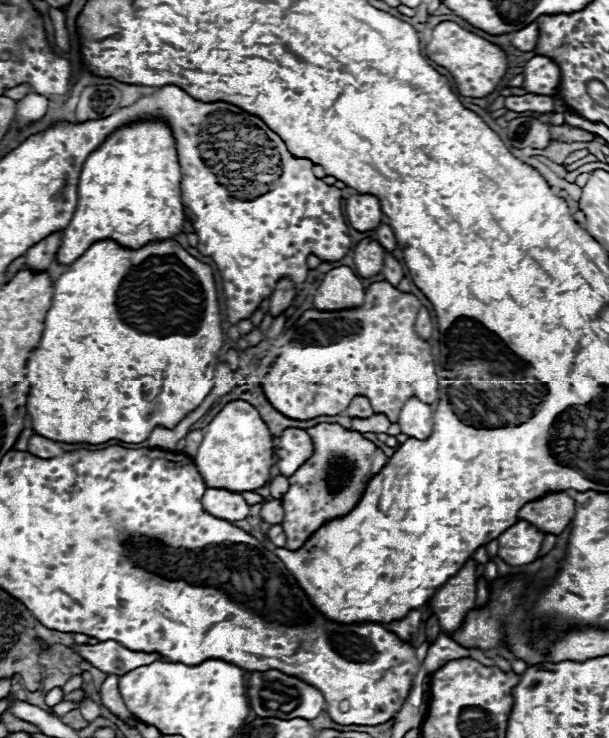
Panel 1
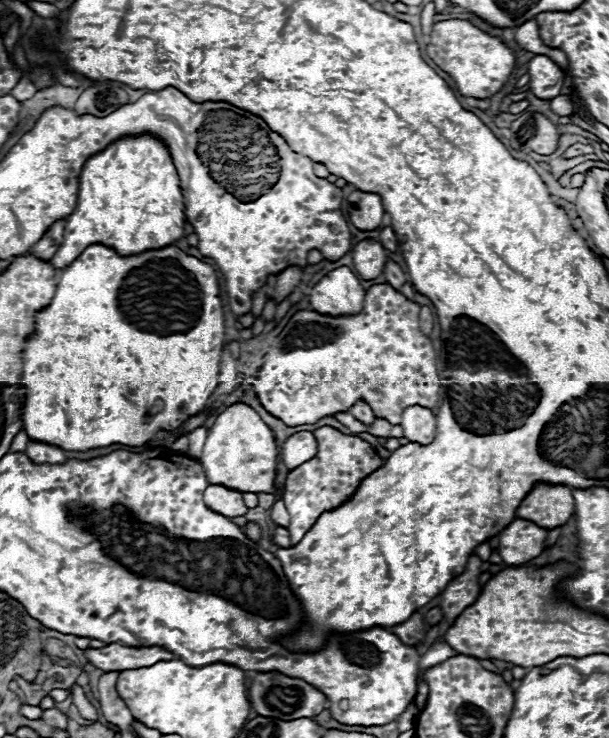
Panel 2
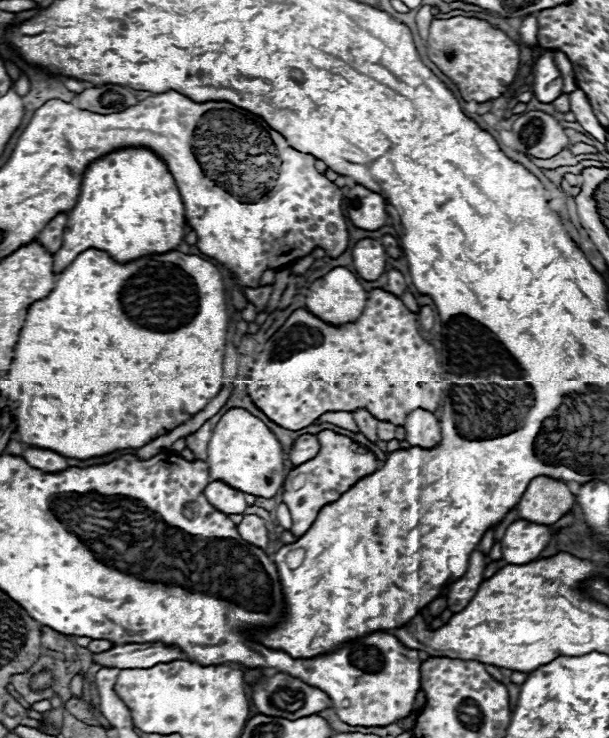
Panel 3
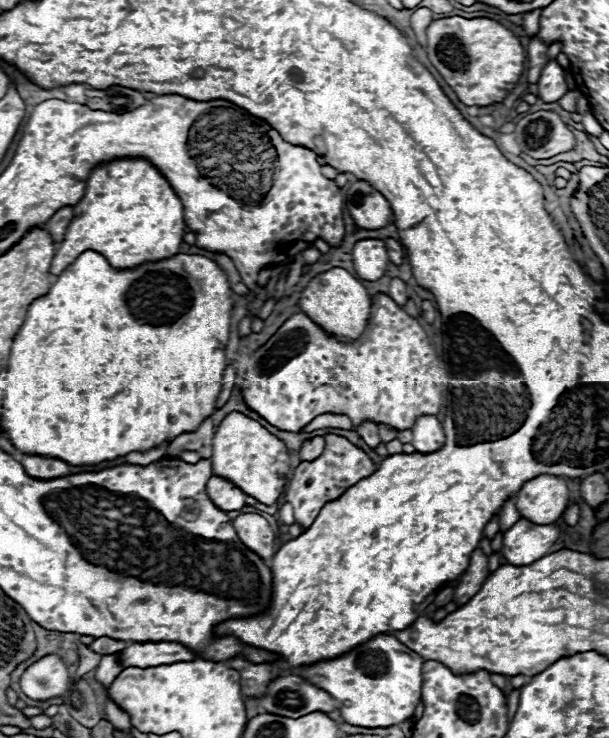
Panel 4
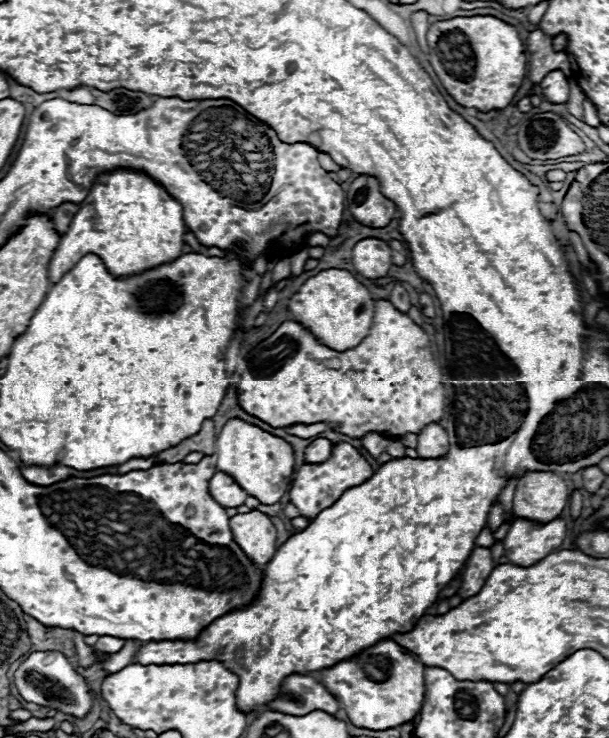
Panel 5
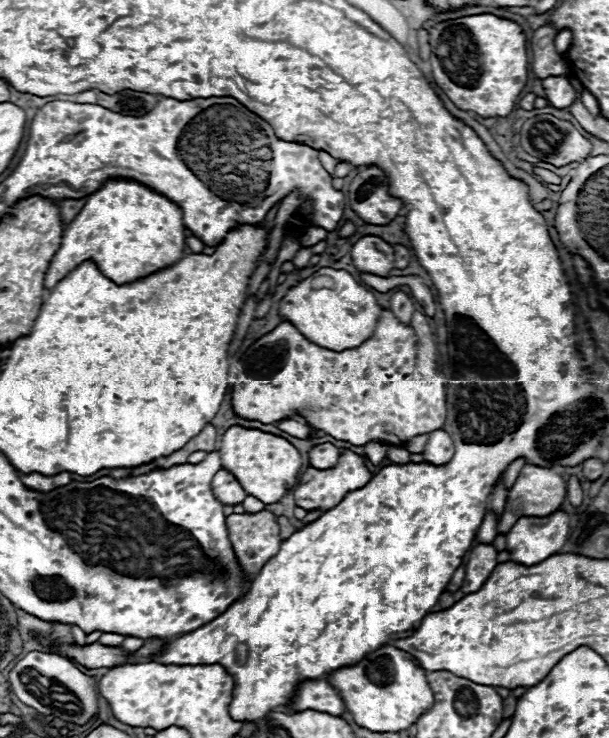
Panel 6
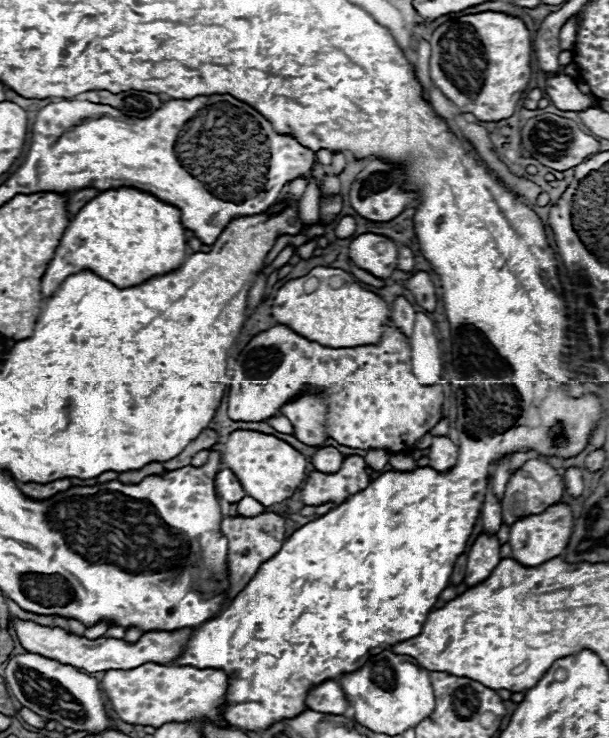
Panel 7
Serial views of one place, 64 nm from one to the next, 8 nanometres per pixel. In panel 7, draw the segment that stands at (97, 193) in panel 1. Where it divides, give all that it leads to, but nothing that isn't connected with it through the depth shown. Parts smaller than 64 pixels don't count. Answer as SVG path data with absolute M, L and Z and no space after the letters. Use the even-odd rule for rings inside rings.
M120 186L100 192L68 224L54 258L42 276L42 294L50 298L66 276L90 268L118 288L172 272L186 258L186 236L180 210L156 196Z

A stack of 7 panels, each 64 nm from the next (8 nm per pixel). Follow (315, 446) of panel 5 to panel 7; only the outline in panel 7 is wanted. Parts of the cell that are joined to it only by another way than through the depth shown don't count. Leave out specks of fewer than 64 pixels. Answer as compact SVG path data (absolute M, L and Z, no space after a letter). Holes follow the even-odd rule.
M322 446L322 448L318 448L316 454L312 456L314 468L316 468L318 472L326 472L326 474L338 472L342 460L344 460L344 456L342 456L334 446Z

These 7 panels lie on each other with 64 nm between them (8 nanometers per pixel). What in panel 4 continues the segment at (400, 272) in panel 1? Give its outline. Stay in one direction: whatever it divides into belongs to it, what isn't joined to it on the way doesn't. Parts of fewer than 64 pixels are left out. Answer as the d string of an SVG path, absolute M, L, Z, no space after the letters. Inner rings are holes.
M392 278L392 280L390 280L390 290L388 290L388 296L390 296L396 304L404 306L404 304L406 304L406 300L408 300L408 294L406 294L406 284L404 284L400 278Z

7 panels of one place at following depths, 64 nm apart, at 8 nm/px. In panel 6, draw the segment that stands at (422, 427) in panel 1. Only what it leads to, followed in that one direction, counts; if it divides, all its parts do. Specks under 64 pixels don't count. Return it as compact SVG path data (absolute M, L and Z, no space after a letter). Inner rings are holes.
M442 428L430 432L422 456L424 456L426 462L432 462L432 464L446 464L446 462L454 456L454 444L452 444L450 434L444 432Z

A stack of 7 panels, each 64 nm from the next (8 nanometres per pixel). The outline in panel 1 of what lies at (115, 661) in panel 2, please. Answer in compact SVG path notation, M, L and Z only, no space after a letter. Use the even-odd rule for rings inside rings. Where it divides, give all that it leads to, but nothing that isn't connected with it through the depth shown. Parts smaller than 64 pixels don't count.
M112 640L94 644L94 646L92 644L76 644L76 652L86 662L90 662L98 670L102 670L104 674L116 674L116 676L124 676L126 672L130 672L138 666L146 666L146 664L162 658L156 652L146 654L146 652L128 650Z

